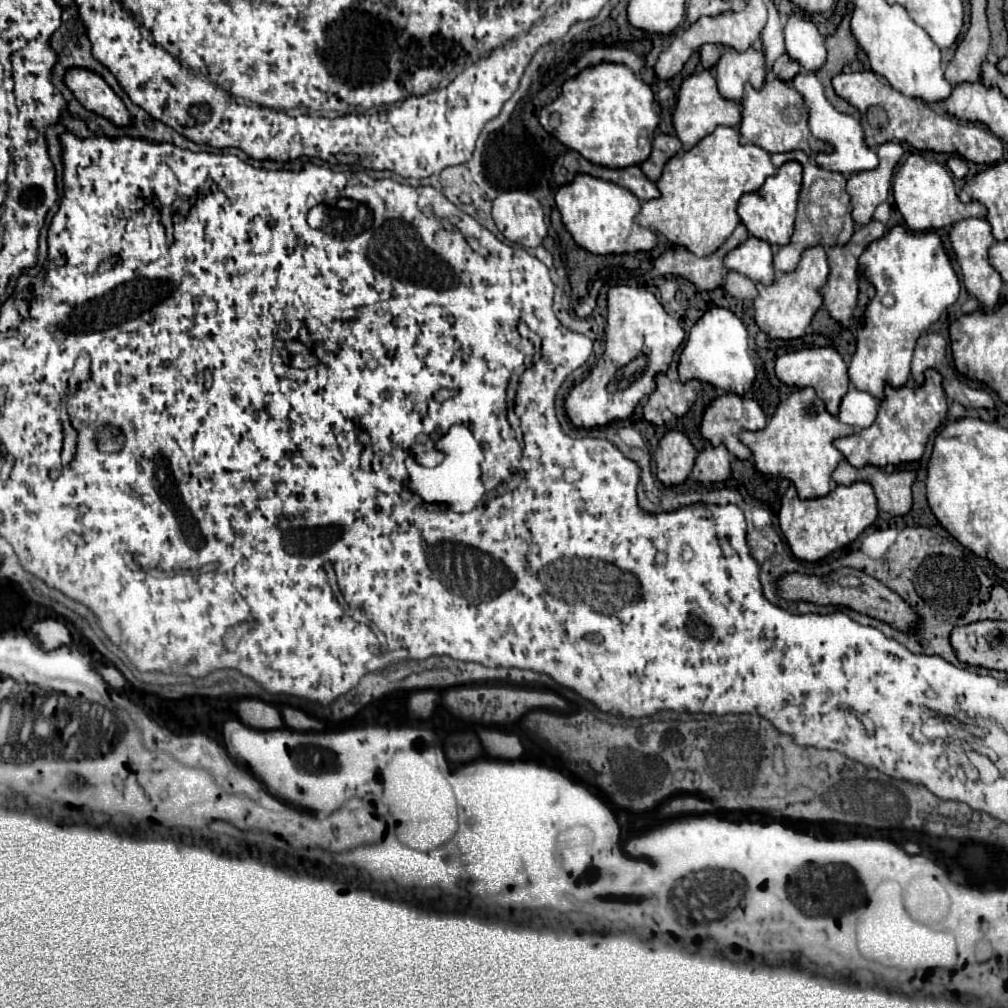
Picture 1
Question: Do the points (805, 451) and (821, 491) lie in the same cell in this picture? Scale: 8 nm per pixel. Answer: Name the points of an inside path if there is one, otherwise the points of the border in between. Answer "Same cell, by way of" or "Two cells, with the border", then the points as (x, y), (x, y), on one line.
Same cell, by way of (822, 467)

